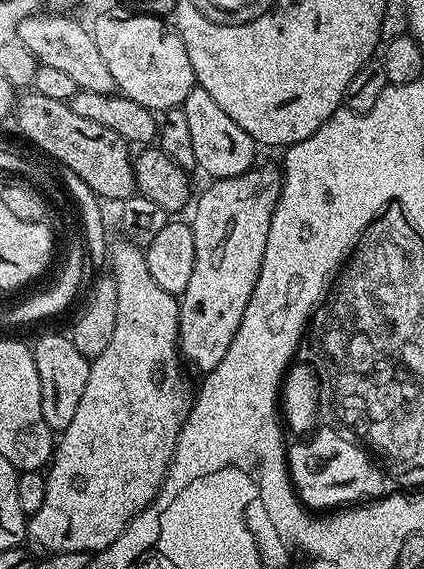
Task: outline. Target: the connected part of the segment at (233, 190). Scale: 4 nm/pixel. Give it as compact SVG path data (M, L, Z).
M253 167L247 173L242 173L236 177L221 177L210 182L211 186L204 191L194 202L195 205L195 221L190 222L193 231L193 243L195 244L195 258L193 259L193 275L189 278L189 287L185 287L185 291L178 298L179 303L179 352L184 358L191 360L191 365L195 369L200 369L200 374L206 375L211 372L213 367L217 367L217 363L221 363L221 359L225 359L225 351L229 351L229 343L233 343L233 335L237 335L237 327L241 327L241 319L245 315L245 307L249 307L249 299L253 295L253 287L257 287L257 275L261 275L261 259L265 259L265 239L269 239L269 223L273 219L273 211L277 207L277 199L279 192L283 186L283 178L280 170L275 169L259 169Z

